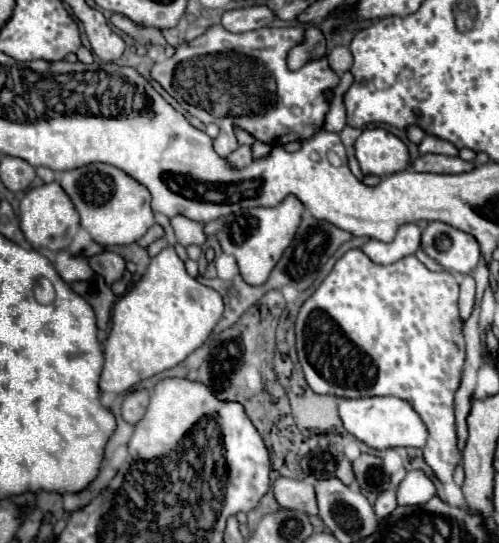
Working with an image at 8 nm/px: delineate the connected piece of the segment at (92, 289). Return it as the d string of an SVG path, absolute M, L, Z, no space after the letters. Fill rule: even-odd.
M96 274L94 278L90 278L86 282L72 282L70 288L92 304L92 308L96 312L96 318L98 318L96 324L98 324L100 330L104 330L110 322L110 310L112 310L112 304L114 304L114 294L106 286L102 276Z

